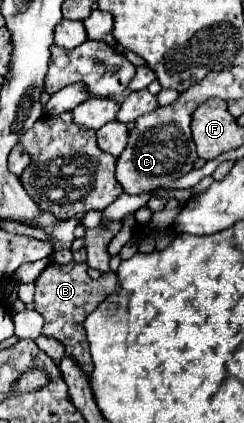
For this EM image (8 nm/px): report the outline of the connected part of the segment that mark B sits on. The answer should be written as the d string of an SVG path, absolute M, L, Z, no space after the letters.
M49 263L43 273L35 281L35 311L43 315L45 325L43 325L43 335L53 337L65 345L65 353L87 373L87 377L93 371L93 361L89 355L89 345L83 329L83 321L87 319L89 313L97 309L101 301L105 301L107 295L111 295L117 287L117 275L113 271L103 273L99 279L91 279L87 275L87 263L67 263L67 265L57 265Z

